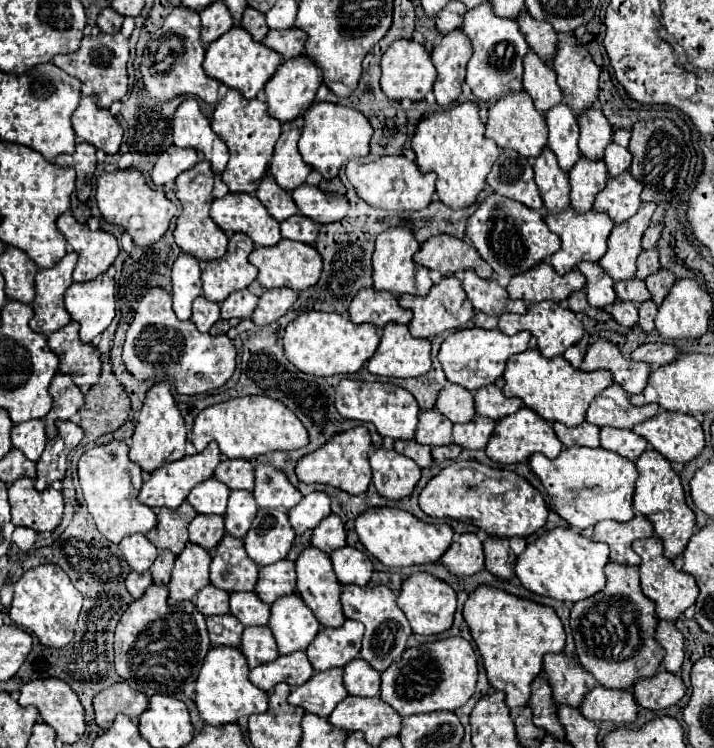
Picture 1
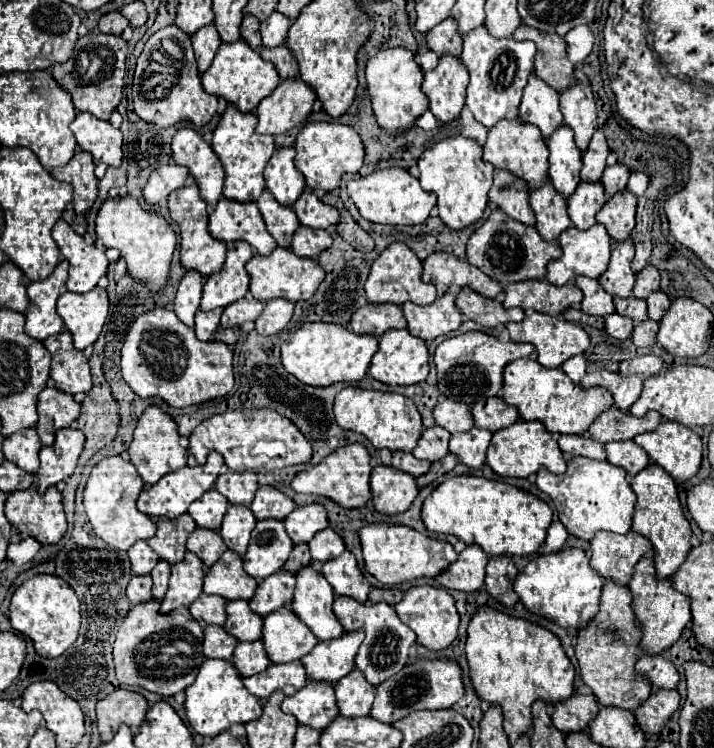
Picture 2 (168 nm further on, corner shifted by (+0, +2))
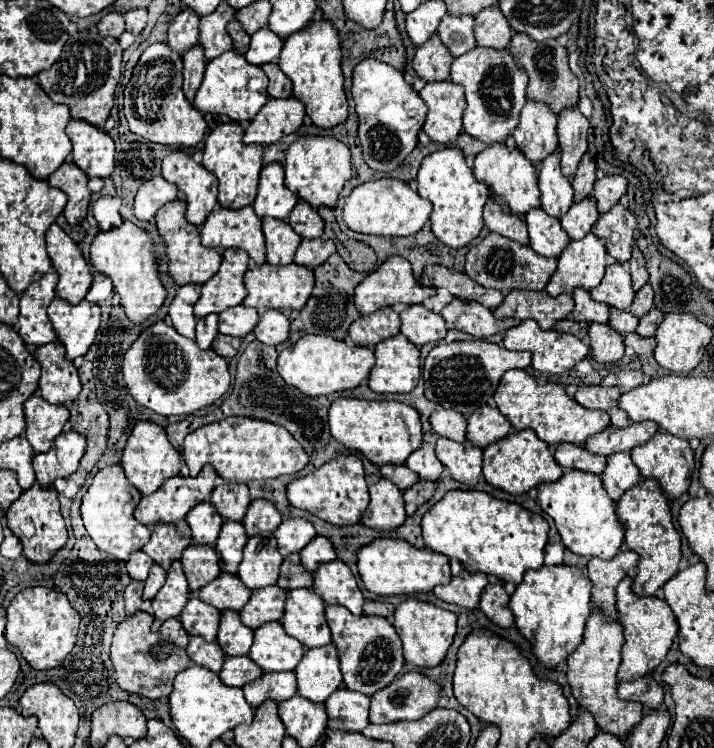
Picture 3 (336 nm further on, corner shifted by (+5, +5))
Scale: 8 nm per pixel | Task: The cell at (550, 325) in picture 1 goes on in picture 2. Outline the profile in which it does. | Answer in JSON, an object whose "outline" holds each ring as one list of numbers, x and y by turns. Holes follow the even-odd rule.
{"outline":[[528,311,526,317,524,317,524,321,520,321,520,323,508,323,506,329,508,329,512,341,516,341,516,343,532,343,536,347,536,351,538,351,538,363,542,367,548,367,548,369,560,367,566,359,582,355,590,347,588,333,582,327,564,321,562,317,550,317,550,315]]}

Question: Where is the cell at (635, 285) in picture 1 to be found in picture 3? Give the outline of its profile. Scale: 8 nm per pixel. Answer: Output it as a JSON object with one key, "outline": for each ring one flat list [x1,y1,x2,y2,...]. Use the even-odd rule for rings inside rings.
{"outline":[[611,308,609,324,611,324,617,332,621,332,621,334,629,334,629,332,635,332,635,328,637,328,637,324,639,324,639,318,633,316,633,314,627,312,627,310]]}

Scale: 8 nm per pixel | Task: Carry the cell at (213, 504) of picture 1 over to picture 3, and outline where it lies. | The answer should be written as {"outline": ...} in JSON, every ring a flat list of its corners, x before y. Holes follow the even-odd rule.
{"outline":[[199,502,195,504,187,514,187,524,191,526,193,544,215,544,223,518,219,516,217,508,211,502]]}

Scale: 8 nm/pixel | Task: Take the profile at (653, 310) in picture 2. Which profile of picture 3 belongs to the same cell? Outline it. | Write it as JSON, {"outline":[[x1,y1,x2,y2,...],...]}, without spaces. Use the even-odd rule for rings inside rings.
{"outline":[[651,308,649,312,645,312,639,320,639,326,637,326,637,334,641,336,653,336,653,332,657,330,657,324,661,324,663,320,663,312,659,308]]}

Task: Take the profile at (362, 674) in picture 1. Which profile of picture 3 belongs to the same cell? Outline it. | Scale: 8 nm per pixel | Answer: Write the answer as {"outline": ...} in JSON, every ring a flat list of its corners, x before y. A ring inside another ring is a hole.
{"outline":[[341,686,329,700,325,700,325,706,333,730,361,732,369,724,369,696,363,692,353,692]]}

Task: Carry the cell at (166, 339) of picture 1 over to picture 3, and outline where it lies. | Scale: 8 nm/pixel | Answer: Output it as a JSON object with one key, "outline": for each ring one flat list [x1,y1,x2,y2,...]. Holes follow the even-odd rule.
{"outline":[[157,320,153,326,145,328,129,346,121,372,129,394,141,406,151,408,161,416,193,414,199,408,205,408,221,398,231,384,227,360,223,356,219,356,211,348,197,348,195,340,181,336,163,320]]}

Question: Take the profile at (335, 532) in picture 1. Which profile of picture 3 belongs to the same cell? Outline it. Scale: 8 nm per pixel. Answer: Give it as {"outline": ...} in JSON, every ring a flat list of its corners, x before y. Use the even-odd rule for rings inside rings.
{"outline":[[315,536,299,554,301,554,301,562,305,564,305,568,311,574,317,570,319,564,337,558,335,556,335,550,333,550,333,544,325,536]]}

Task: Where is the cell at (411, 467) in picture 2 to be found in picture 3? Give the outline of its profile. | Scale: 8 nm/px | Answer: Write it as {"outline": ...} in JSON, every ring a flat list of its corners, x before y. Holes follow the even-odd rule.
{"outline":[[383,464,381,466,381,474,385,478,393,480,401,490,413,486,419,480,419,476,413,470,409,470,405,464,401,464,401,466,397,466,397,464]]}

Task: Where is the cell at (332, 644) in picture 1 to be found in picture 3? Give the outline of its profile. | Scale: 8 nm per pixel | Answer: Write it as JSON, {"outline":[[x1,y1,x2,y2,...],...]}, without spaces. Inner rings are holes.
{"outline":[[335,644,309,648,297,664,295,674,301,696,313,702,325,702,343,684]]}

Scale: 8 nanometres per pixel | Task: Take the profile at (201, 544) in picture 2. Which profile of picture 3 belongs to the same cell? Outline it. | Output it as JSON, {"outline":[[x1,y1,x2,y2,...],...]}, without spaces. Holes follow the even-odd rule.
{"outline":[[191,544,183,550,183,570,189,582,189,590,197,592,197,588,205,586,207,580,217,578,219,558,213,546,209,544]]}

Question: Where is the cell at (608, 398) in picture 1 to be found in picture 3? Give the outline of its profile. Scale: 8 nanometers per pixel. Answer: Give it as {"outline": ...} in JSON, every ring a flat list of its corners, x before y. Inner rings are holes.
{"outline":[[653,420,629,424,627,428,617,428,617,426,609,424,603,432,589,436,589,440,585,442,585,448,593,454,609,456,613,452,625,452,625,450,631,450,631,448,647,442,657,430,659,430,659,426]]}

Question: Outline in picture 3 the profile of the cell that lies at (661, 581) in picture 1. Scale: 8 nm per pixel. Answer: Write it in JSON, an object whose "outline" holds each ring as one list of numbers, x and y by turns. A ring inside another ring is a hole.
{"outline":[[627,574,619,582,617,590,617,610,619,610,619,620,625,628,625,644,623,644,623,660,619,666,619,680,635,680,643,674,653,672,667,656,673,638,677,636,677,618,671,612,669,604,659,598,659,596,637,596,633,592,633,578]]}

